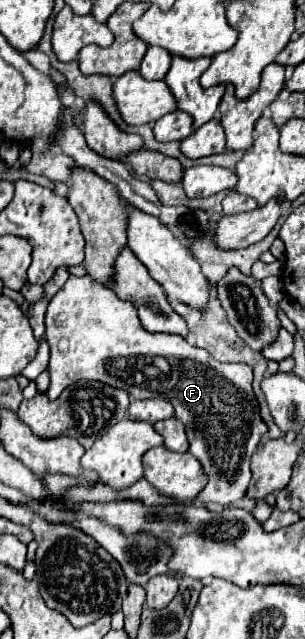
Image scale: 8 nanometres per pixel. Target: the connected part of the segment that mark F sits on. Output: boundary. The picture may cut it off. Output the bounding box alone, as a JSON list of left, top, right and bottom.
[46,276,268,506]

